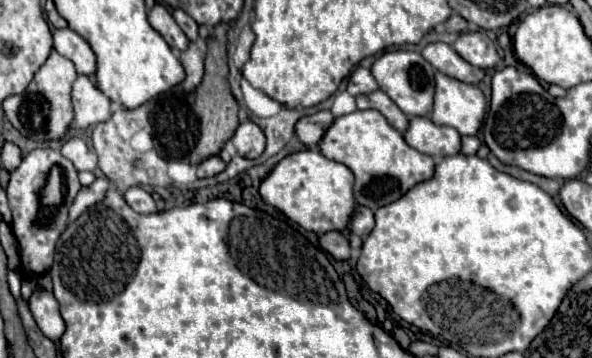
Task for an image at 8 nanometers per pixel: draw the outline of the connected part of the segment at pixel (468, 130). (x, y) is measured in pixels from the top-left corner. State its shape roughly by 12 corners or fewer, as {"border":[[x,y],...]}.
{"border":[[435,72],[429,118],[459,134],[477,134],[485,96]]}

